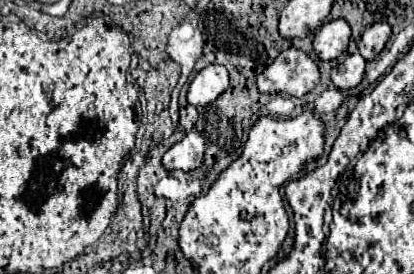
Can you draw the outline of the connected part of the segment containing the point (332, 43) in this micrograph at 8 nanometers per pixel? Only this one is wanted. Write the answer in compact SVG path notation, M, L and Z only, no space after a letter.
M344 19L324 23L314 35L314 51L322 61L332 61L348 49L350 25Z

